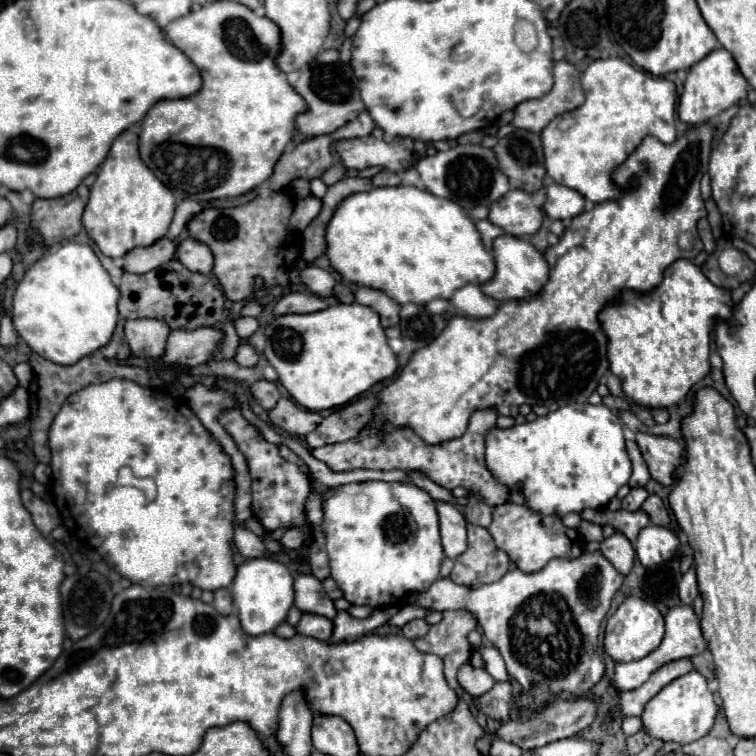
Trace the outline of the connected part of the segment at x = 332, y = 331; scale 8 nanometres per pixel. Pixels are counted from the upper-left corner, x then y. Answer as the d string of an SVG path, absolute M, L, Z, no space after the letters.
M336 304L320 310L316 314L284 314L276 316L264 330L268 342L264 356L276 368L280 384L290 392L290 396L304 408L320 412L352 402L362 392L370 390L374 384L392 378L398 369L396 354L388 348L384 328L380 326L378 314L368 306Z

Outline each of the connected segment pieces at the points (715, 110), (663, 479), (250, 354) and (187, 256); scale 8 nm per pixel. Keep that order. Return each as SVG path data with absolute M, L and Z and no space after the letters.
M716 48L688 70L688 78L684 82L684 92L678 102L678 118L688 124L708 122L714 116L718 116L722 110L744 100L746 88L748 88L748 82L740 74L732 54L728 54L728 50L724 50L724 48Z
M636 434L636 444L650 468L650 474L660 484L672 484L672 472L682 462L684 446L668 436L654 436L654 434Z
M242 342L238 348L236 348L236 358L234 362L240 364L240 366L256 366L258 364L258 352L248 344L248 342Z
M186 238L178 244L178 260L192 272L200 272L200 274L210 274L212 266L214 266L214 258L212 258L212 250L208 250L208 246L204 246L204 242L196 240L196 238Z

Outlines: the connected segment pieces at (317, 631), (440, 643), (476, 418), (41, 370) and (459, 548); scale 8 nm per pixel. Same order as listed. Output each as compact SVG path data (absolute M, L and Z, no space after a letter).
M302 614L296 626L296 632L326 642L332 636L332 620L324 616L316 616L316 614Z
M444 616L440 624L434 624L430 632L418 640L414 646L420 652L436 654L444 662L444 676L450 688L456 688L456 670L468 662L472 648L468 644L468 632L476 628L474 618L462 616Z
M476 410L470 416L468 432L464 432L462 438L454 438L440 444L426 444L418 434L412 432L408 426L394 426L388 420L382 422L382 426L366 426L360 430L358 436L352 440L340 442L340 444L328 444L322 448L314 448L312 456L326 462L330 470L342 472L342 470L354 470L354 468L372 468L372 470L420 470L436 484L444 486L446 490L454 490L458 486L466 490L478 492L488 506L498 506L508 500L506 486L498 484L494 476L488 472L484 464L484 436L488 430L496 426L496 410Z
M32 354L30 358L30 364L32 364L32 370L34 370L34 380L32 380L32 386L30 386L30 394L32 394L32 400L30 400L30 436L32 436L32 450L38 458L38 462L44 462L48 464L50 462L50 448L48 448L48 428L54 420L54 416L58 414L60 406L64 404L64 400L88 386L88 384L98 384L98 382L106 382L106 380L112 380L112 378L126 378L126 380L134 380L142 386L148 386L148 380L150 380L150 374L144 370L144 368L138 368L138 366L126 366L126 364L118 364L114 360L108 360L104 356L86 356L82 358L80 362L72 364L72 366L60 366L60 364L54 364L38 354Z
M436 502L436 510L440 516L440 536L444 554L454 560L466 550L466 520L456 506L446 502Z

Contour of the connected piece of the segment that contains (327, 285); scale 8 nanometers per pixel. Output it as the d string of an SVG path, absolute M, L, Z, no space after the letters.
M308 264L306 268L300 270L300 280L316 296L330 296L332 288L336 284L330 272L326 272L326 270L322 270L322 268L314 266L314 264Z

